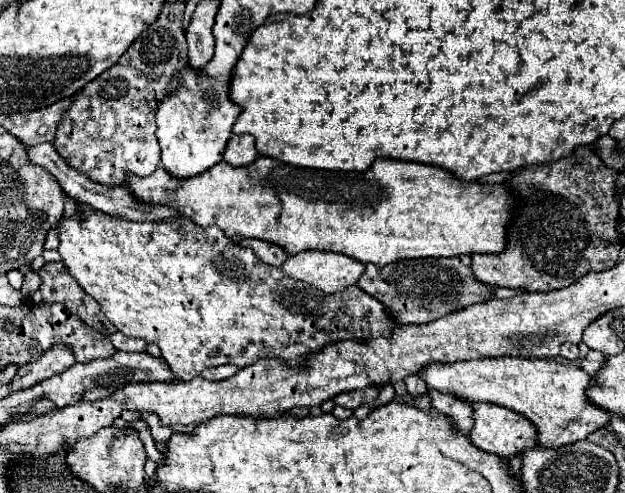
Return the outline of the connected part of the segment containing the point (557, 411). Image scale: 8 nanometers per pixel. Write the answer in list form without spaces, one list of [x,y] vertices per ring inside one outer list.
[[[483,358],[467,362],[431,362],[417,372],[417,376],[431,390],[451,394],[467,402],[491,402],[521,412],[537,428],[539,448],[561,448],[585,440],[591,432],[609,422],[609,414],[597,410],[585,400],[585,388],[591,376],[577,366],[563,366],[555,360],[529,360],[529,358]]]

